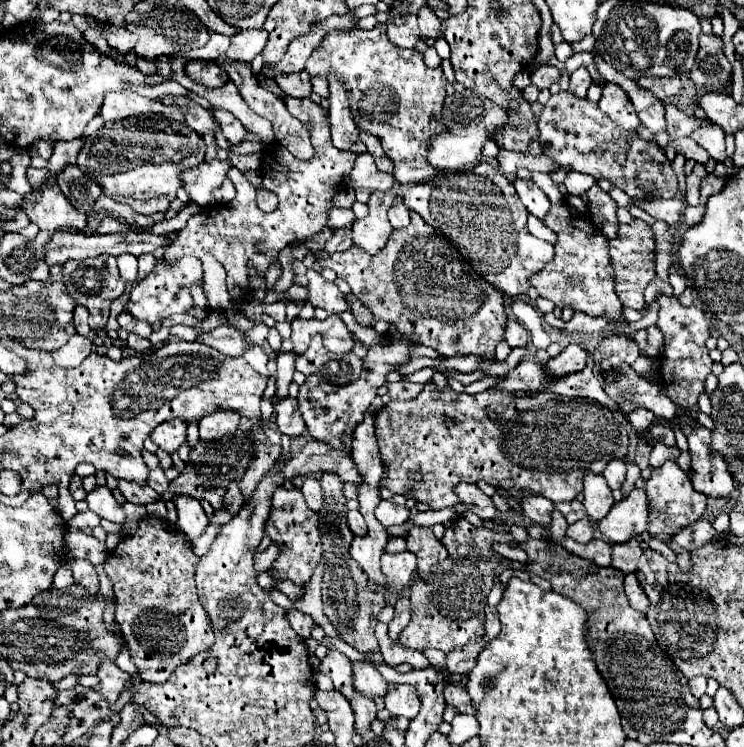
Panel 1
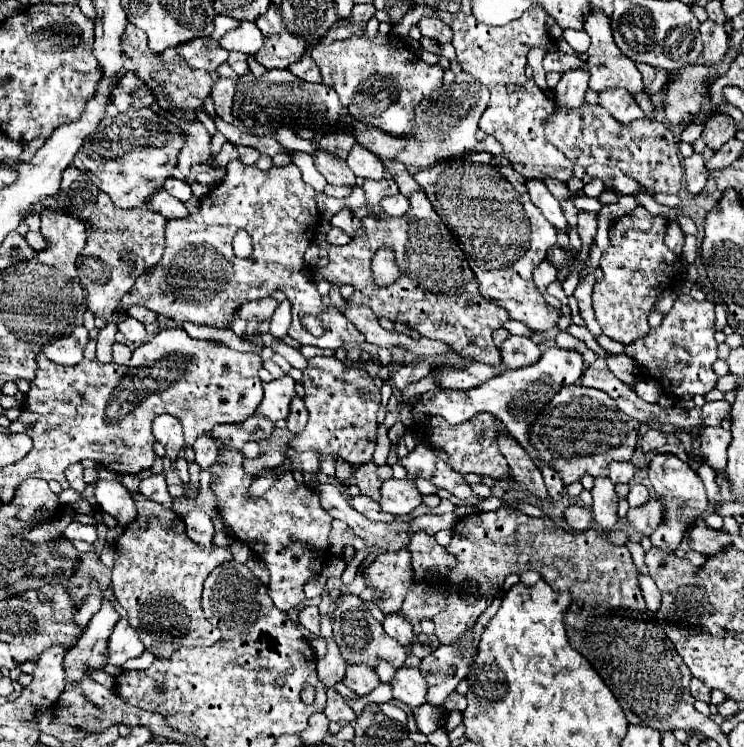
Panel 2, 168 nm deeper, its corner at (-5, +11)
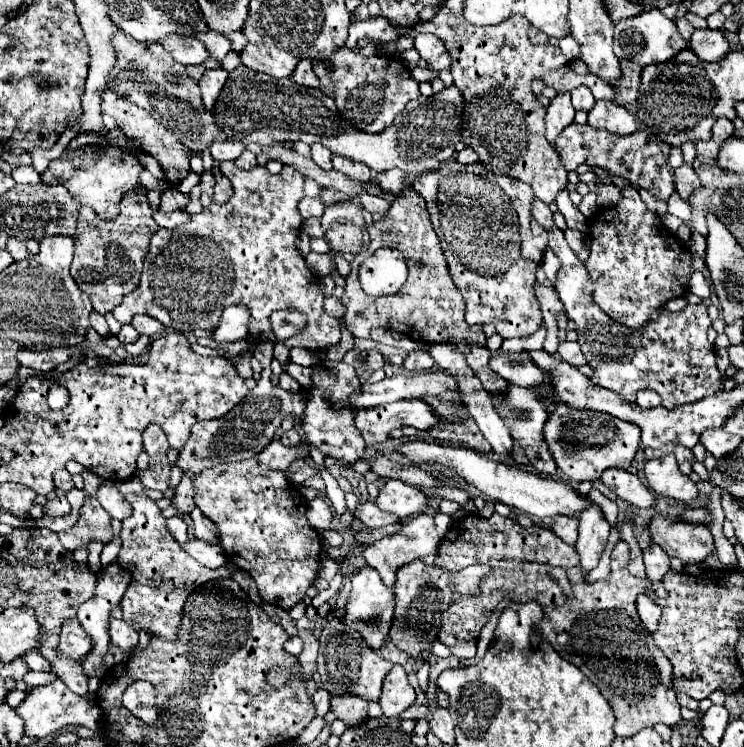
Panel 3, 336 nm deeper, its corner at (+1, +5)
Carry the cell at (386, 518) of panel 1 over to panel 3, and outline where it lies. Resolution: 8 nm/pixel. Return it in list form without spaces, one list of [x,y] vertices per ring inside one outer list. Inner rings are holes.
[[[386,480],[376,498],[376,506],[404,520],[408,516],[424,512],[430,506],[430,496],[426,496],[420,488],[408,486],[400,480]]]

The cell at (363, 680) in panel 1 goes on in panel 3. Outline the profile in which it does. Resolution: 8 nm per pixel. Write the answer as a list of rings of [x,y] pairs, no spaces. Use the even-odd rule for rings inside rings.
[[[338,696],[332,698],[332,708],[330,708],[338,720],[346,722],[350,728],[362,724],[368,718],[368,702],[356,696]]]

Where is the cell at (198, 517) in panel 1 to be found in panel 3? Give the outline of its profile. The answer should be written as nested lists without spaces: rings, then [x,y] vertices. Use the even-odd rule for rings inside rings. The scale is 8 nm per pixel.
[[[190,540],[190,542],[186,542],[184,550],[186,550],[198,564],[202,564],[202,566],[206,566],[206,568],[210,568],[210,570],[216,570],[216,568],[224,566],[224,562],[226,562],[226,554],[224,554],[224,550],[222,550],[218,544],[210,546],[210,544],[202,542],[202,540]]]

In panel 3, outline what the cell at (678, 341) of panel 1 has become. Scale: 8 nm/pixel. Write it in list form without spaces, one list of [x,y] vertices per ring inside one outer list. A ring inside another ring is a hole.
[[[534,200],[532,216],[548,230],[550,234],[548,248],[560,260],[560,270],[556,274],[554,290],[560,302],[564,304],[564,312],[568,314],[568,318],[576,322],[578,344],[588,360],[588,366],[592,368],[592,382],[622,394],[630,402],[636,400],[638,390],[652,388],[660,394],[662,406],[666,408],[676,408],[680,404],[696,402],[706,394],[714,394],[724,388],[722,376],[716,368],[714,346],[706,338],[706,330],[712,324],[712,320],[704,304],[696,306],[690,304],[680,312],[662,310],[658,314],[658,320],[648,322],[638,332],[628,332],[628,330],[624,332],[624,326],[612,322],[612,318],[608,318],[608,314],[604,314],[592,302],[590,274],[566,244],[564,232],[554,224],[552,210],[544,202]]]

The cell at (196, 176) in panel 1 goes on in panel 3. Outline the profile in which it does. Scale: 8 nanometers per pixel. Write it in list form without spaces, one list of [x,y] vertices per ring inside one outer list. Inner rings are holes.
[[[226,140],[226,142],[214,142],[210,146],[210,154],[216,162],[224,162],[224,160],[234,160],[242,154],[242,150],[246,148],[244,142],[240,140]]]

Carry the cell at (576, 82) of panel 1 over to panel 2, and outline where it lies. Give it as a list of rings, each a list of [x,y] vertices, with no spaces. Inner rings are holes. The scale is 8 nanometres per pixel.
[[[574,68],[562,74],[558,86],[554,88],[554,100],[558,106],[566,108],[576,108],[584,104],[584,94],[588,90],[588,80],[590,72],[584,68]]]

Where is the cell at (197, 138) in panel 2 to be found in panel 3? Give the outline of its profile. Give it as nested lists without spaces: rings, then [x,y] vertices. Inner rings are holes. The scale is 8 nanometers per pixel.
[[[112,92],[102,94],[102,112],[110,114],[116,120],[118,128],[122,128],[122,132],[126,134],[126,138],[132,144],[136,144],[140,150],[144,150],[146,154],[154,156],[160,162],[162,172],[164,172],[164,180],[170,186],[178,186],[186,178],[186,174],[190,172],[190,164],[188,164],[190,154],[188,154],[188,150],[184,150],[184,146],[178,142],[178,138],[172,132],[168,132],[164,126],[160,126],[160,122],[156,122],[148,112],[144,112],[142,108],[134,106],[132,102],[128,102],[124,98],[118,98]]]

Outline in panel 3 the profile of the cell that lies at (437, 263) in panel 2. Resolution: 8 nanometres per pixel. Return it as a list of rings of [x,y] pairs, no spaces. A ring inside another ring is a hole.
[[[406,186],[404,192],[392,202],[380,226],[382,228],[374,228],[374,226],[368,228],[370,238],[372,238],[368,252],[376,252],[378,248],[396,248],[404,252],[406,264],[408,264],[408,280],[406,280],[406,286],[402,286],[396,294],[378,296],[378,298],[368,296],[362,292],[360,280],[358,280],[360,262],[354,260],[352,272],[346,278],[344,296],[342,296],[342,302],[346,306],[346,314],[344,314],[346,328],[356,338],[368,338],[370,330],[380,326],[380,328],[396,330],[422,344],[452,342],[460,348],[460,352],[466,354],[468,366],[476,372],[476,376],[480,378],[480,382],[490,394],[500,394],[500,390],[508,390],[510,382],[504,382],[504,378],[494,374],[488,366],[490,352],[486,348],[486,336],[482,332],[482,326],[468,326],[464,320],[464,308],[466,308],[464,298],[452,282],[446,260],[442,256],[440,240],[430,224],[430,216],[428,216],[422,196],[416,190]]]

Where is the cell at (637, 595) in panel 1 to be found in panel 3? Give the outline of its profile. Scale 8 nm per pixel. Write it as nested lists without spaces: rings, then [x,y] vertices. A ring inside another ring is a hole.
[[[640,594],[640,596],[638,596],[636,606],[638,606],[638,616],[640,616],[640,620],[644,622],[646,630],[654,634],[654,632],[656,632],[656,628],[658,628],[660,614],[662,614],[660,606],[658,606],[658,604],[654,604],[646,594]]]

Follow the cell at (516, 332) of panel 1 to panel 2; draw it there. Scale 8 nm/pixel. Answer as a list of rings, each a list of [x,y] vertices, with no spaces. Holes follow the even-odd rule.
[[[508,336],[500,346],[500,354],[508,368],[524,368],[540,360],[538,346],[524,336]]]

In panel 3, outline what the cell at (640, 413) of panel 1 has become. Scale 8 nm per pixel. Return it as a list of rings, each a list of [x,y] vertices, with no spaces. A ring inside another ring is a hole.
[[[640,390],[636,402],[640,408],[656,408],[660,406],[660,396],[654,390]]]

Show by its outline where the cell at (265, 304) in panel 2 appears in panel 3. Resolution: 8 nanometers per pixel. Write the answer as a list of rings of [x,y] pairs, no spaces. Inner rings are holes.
[[[230,306],[222,312],[218,328],[212,332],[214,342],[238,342],[248,338],[248,310],[244,306]]]

